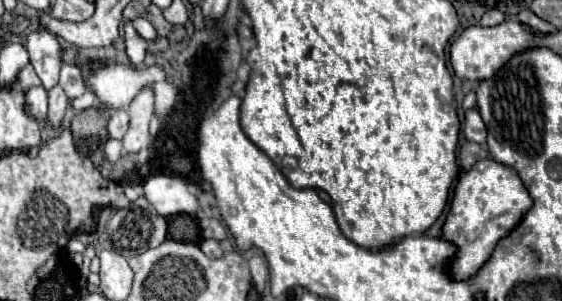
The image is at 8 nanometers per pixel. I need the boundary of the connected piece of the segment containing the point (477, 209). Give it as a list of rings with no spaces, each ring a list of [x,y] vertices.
[[[488,157],[480,163],[474,163],[470,171],[464,171],[454,187],[454,199],[442,227],[444,239],[458,247],[450,263],[452,277],[468,279],[470,275],[474,275],[478,267],[490,257],[496,243],[520,223],[530,207],[532,197],[528,195],[526,187],[522,185],[520,177],[512,167],[496,163]]]

